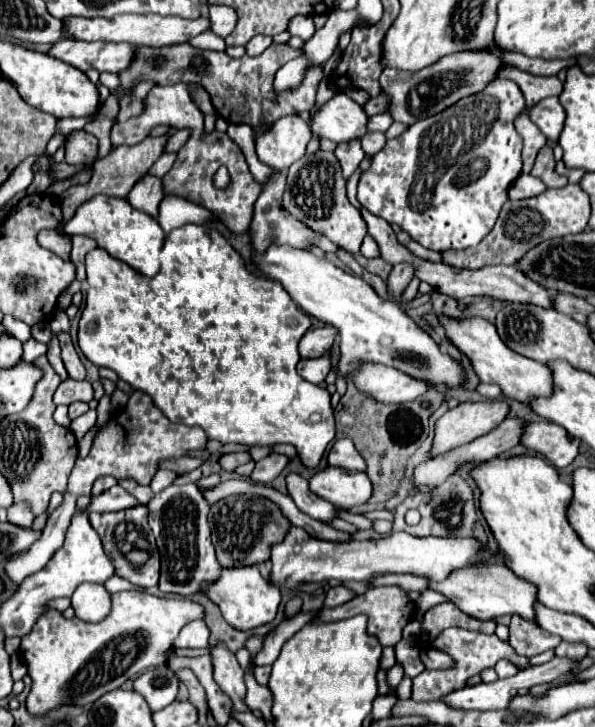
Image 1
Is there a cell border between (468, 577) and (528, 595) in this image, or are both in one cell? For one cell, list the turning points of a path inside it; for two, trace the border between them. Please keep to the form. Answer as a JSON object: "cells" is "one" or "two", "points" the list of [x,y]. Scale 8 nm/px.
{"cells":"one","points":[[497,589]]}

